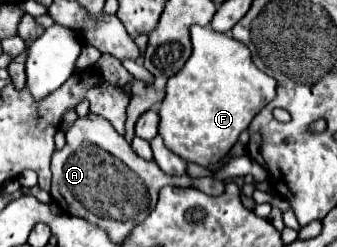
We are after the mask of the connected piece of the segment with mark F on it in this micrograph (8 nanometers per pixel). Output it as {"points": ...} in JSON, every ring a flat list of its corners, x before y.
{"points":[[195,24,191,26,191,42,191,58,185,62,179,74,173,74,167,80,159,116,155,110,141,114,135,124,135,136,151,140,157,136,159,126,159,136,171,152,187,162,211,166,235,146,239,134,247,130,255,114,275,98,277,82,261,72,253,64,247,46,229,34]]}

